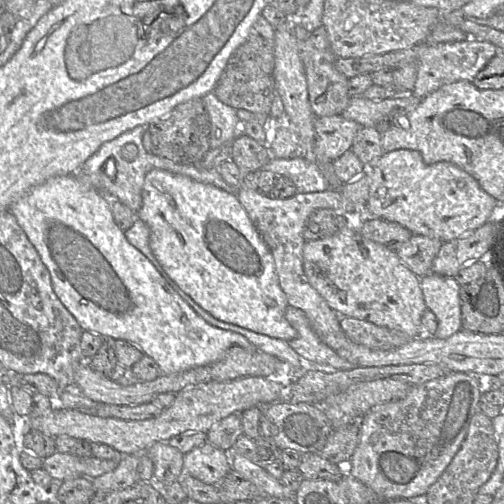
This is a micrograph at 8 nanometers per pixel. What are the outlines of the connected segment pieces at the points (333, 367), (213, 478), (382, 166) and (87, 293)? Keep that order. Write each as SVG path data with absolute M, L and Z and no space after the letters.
M288 306L285 310L285 318L298 333L295 339L288 342L289 346L306 361L325 368L317 371L341 371L356 368L354 364L340 357L320 340L302 310Z
M208 442L184 454L183 458L183 475L190 475L209 485L218 483L232 468L229 451L224 451Z
M399 149L384 152L372 165L366 166L370 178L367 212L372 217L395 222L410 230L413 235L423 235L449 242L462 235L474 232L493 217L497 200L485 192L478 181L449 162L427 165L415 150Z
M75 174L52 177L40 185L35 186L25 195L11 204L8 211L12 213L18 224L26 233L28 239L37 250L42 262L50 272L52 286L55 294L77 320L84 331L92 332L103 338L113 338L129 341L141 348L146 356L151 357L160 367L163 375L169 375L198 366L206 366L218 361L221 356L231 347L238 346L249 351L256 349L243 335L214 327L200 317L190 305L164 280L152 262L137 248L131 245L123 231L116 225L111 209L111 200L102 192L85 184Z

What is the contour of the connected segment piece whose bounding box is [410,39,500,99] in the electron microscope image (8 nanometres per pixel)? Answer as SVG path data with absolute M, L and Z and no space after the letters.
M466 39L462 41L443 42L437 44L418 44L419 56L416 60L417 79L410 94L423 99L440 87L460 80L472 82L478 72L500 52L497 47L484 40Z

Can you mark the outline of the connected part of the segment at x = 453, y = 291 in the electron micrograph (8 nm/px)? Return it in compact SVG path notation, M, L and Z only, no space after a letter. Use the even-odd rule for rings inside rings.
M429 273L420 277L420 286L426 306L438 320L434 337L445 339L462 329L460 284L454 277Z

